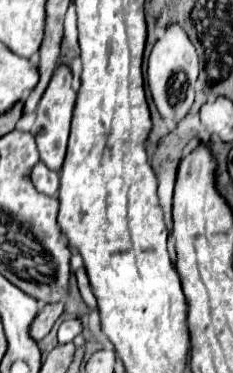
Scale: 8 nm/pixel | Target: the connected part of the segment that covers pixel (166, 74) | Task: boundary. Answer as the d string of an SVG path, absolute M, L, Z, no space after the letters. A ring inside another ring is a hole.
M172 24L166 32L166 38L158 40L156 46L152 48L152 54L150 54L150 62L148 62L148 86L150 86L150 92L152 92L152 98L154 98L154 104L160 112L160 116L170 124L170 126L176 126L190 110L192 106L192 100L190 102L180 102L180 104L170 104L170 96L168 96L168 88L170 88L170 80L178 74L178 72L184 72L188 76L188 82L194 84L196 78L198 78L198 54L192 46L192 42L188 40L186 32L178 26L178 24Z

